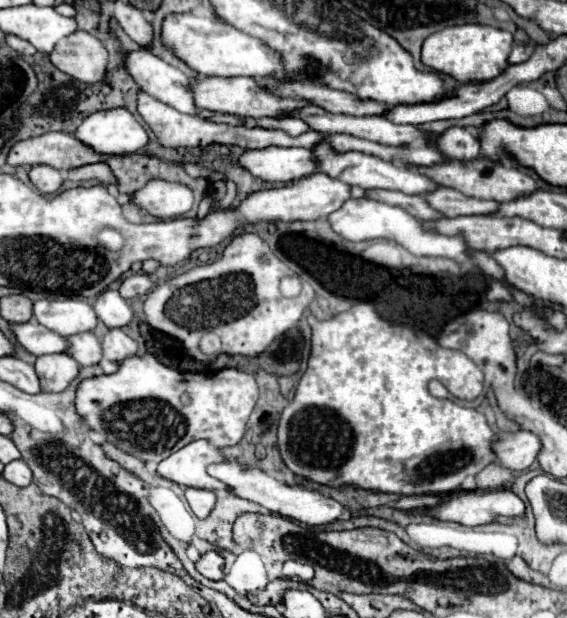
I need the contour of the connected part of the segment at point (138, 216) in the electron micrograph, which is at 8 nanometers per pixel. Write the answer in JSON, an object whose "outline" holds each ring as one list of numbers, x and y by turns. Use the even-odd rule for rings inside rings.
{"outline":[[128,202,128,204,124,206,124,218,126,218,128,222,134,222,134,224,142,224,142,222,154,222,152,214,144,212,142,208,136,208,136,204,132,204,132,202]]}

